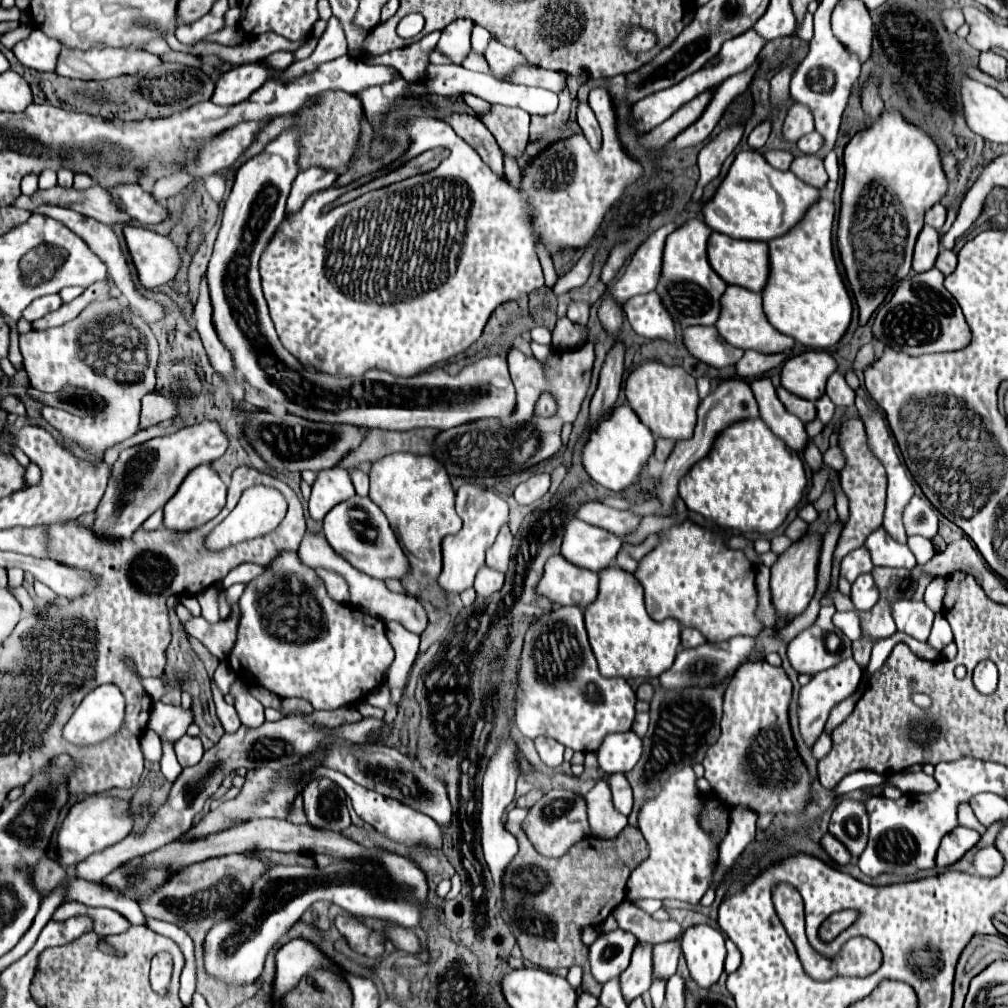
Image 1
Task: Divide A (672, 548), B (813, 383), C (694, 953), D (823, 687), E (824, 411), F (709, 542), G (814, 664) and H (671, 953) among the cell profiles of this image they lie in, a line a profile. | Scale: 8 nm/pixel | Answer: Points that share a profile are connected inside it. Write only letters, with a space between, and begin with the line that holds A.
A F
B
C
D
E
G
H

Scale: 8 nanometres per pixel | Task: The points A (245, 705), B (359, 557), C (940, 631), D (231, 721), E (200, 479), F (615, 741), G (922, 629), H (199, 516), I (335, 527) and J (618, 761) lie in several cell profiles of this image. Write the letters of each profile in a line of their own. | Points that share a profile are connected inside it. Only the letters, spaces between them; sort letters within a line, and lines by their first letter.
A
B I
C
D
E H
F J
G

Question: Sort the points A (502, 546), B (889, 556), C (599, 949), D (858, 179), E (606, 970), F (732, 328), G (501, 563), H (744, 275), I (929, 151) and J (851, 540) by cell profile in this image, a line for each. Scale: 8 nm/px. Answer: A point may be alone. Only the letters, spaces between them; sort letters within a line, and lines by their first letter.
A G
B
C E
D I
F
H
J

